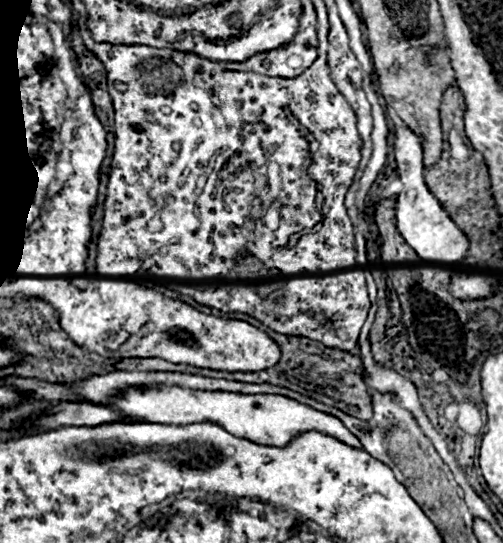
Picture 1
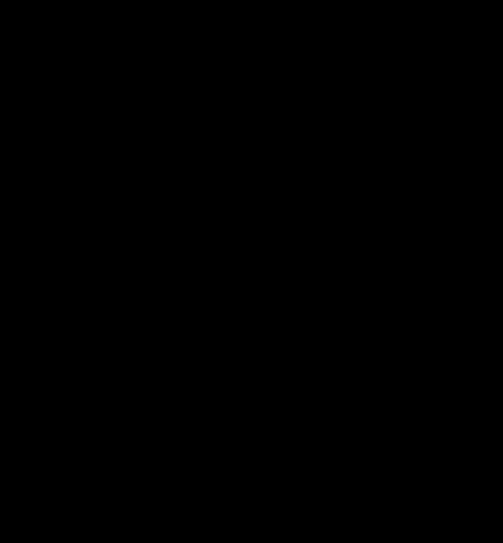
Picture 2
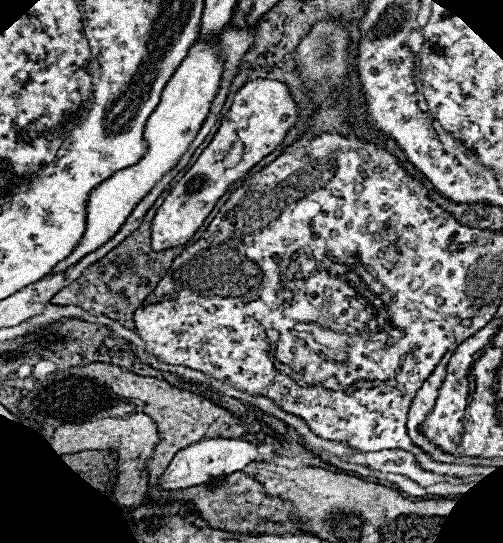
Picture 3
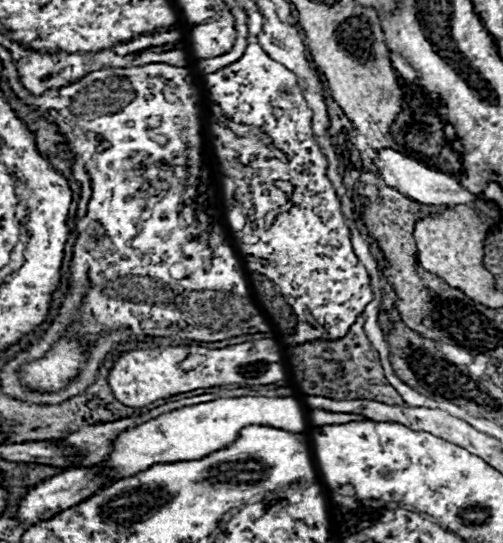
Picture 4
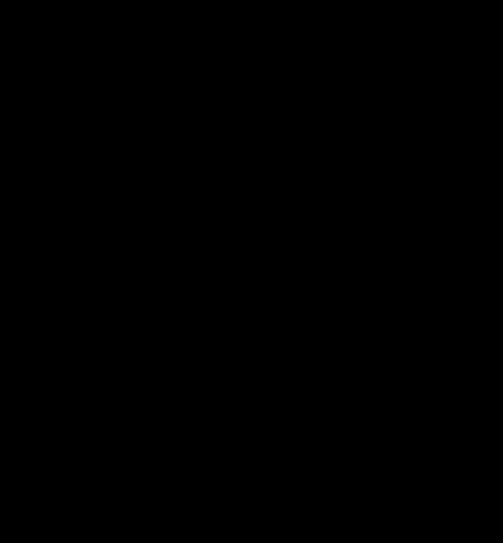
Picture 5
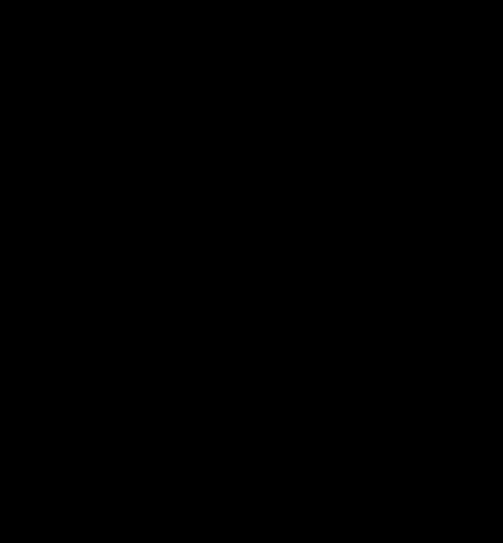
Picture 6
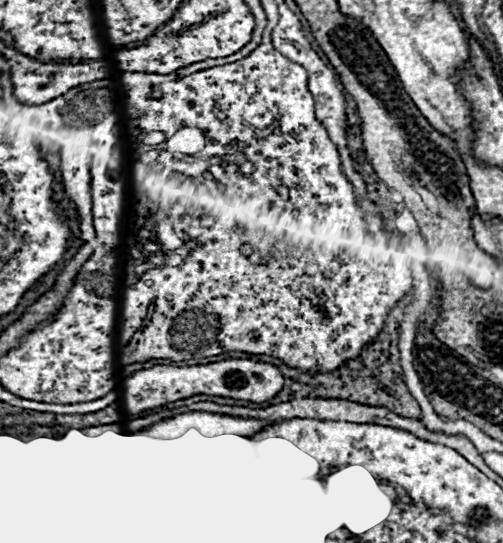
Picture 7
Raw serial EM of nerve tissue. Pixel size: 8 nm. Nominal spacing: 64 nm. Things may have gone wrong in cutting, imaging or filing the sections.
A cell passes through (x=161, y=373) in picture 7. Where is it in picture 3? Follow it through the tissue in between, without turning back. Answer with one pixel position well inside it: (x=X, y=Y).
(x=263, y=113)

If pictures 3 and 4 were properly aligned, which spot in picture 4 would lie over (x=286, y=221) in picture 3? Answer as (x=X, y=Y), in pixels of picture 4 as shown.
(x=206, y=277)

